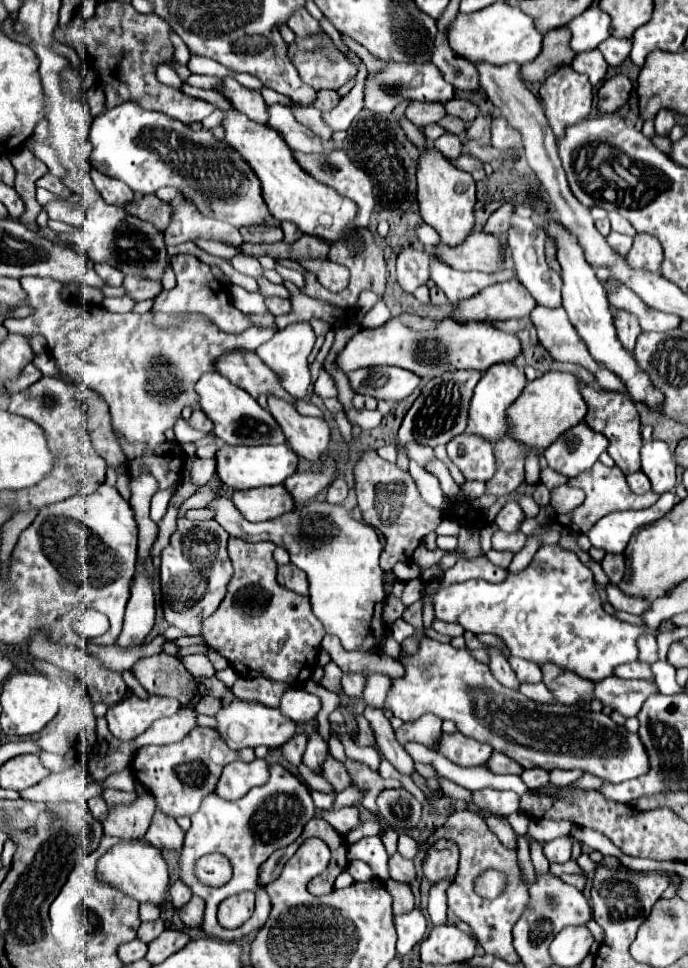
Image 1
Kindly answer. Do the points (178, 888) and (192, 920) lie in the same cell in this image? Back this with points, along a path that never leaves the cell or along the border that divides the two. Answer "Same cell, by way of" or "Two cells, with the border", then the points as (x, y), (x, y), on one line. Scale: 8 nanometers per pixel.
Two cells, with the border (178, 911), (179, 908), (181, 908), (181, 906), (187, 904), (187, 902), (192, 898), (192, 895)

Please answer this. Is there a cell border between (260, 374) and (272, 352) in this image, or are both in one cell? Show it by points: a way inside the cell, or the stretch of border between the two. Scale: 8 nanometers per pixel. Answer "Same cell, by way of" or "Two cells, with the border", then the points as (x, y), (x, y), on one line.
Two cells, with the border (256, 353), (271, 370), (275, 371), (275, 374), (280, 379), (281, 386), (294, 398)

